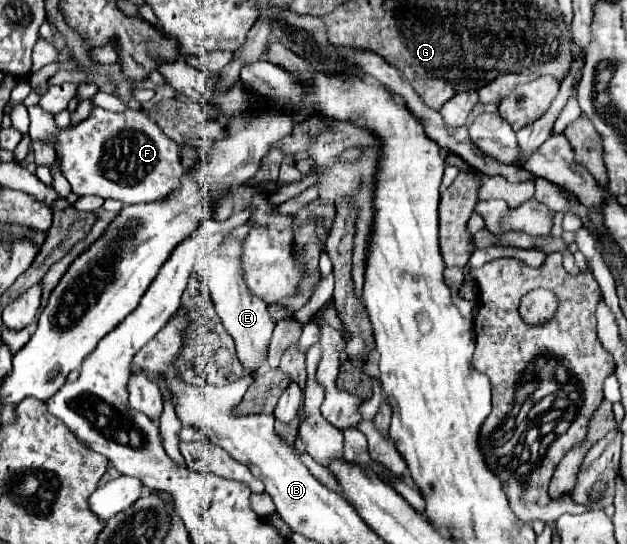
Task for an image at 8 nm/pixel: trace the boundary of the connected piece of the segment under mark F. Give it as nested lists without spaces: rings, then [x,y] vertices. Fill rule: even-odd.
[[[30,106],[30,138],[32,142],[46,142],[52,144],[62,176],[70,182],[72,192],[76,196],[100,196],[100,198],[114,198],[124,204],[148,204],[152,200],[166,200],[172,192],[180,188],[180,176],[168,176],[170,170],[182,168],[180,164],[180,150],[174,140],[170,140],[142,110],[126,110],[122,114],[108,112],[104,108],[96,108],[90,116],[78,124],[68,128],[58,128],[54,124],[54,116],[44,112],[40,106]]]

